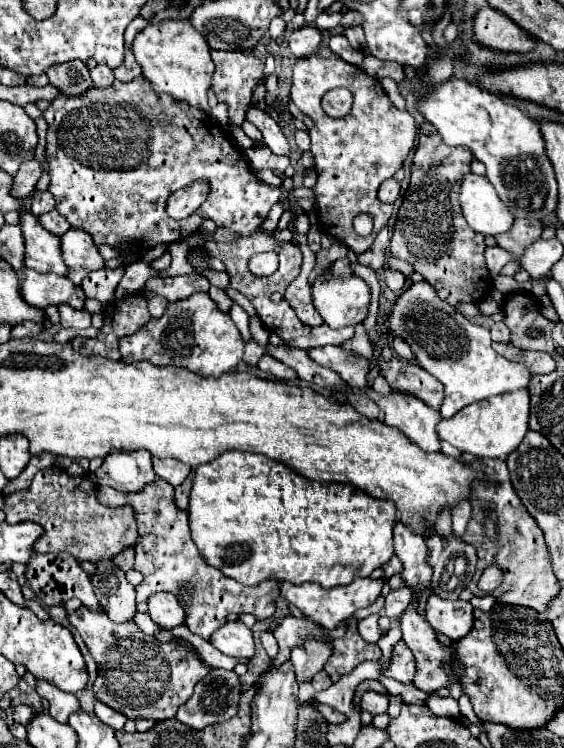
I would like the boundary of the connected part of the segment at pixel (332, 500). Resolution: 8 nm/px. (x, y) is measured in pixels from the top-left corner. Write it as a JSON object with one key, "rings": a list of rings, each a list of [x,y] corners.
{"rings":[[[237,450],[223,452],[213,462],[197,466],[191,496],[189,496],[189,528],[191,528],[191,536],[193,536],[193,542],[197,544],[199,552],[203,554],[203,558],[207,560],[209,566],[219,568],[225,576],[235,578],[237,582],[241,582],[245,586],[255,586],[263,580],[277,580],[277,582],[287,580],[293,584],[319,582],[323,588],[333,588],[333,586],[345,586],[355,578],[367,578],[375,568],[381,568],[395,554],[393,552],[393,524],[395,524],[395,520],[397,520],[397,510],[391,500],[377,500],[377,498],[369,496],[367,492],[353,488],[351,484],[317,482],[317,480],[309,480],[309,478],[305,480],[301,474],[293,472],[291,468],[287,468],[281,462],[269,460],[267,456],[245,454],[245,452],[237,452]]]}

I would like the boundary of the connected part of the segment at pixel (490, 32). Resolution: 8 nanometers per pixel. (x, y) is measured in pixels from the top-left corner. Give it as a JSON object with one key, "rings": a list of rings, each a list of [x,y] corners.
{"rings":[[[491,6],[477,12],[475,38],[479,44],[501,52],[531,52],[535,46],[531,34],[521,30],[511,18]]]}

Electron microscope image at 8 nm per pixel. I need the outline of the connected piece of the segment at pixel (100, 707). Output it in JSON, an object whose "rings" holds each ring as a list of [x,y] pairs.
{"rings":[[[99,700],[95,702],[95,714],[99,716],[99,720],[101,720],[103,724],[107,724],[107,726],[111,726],[111,728],[115,728],[115,730],[121,730],[123,724],[127,722],[127,718],[125,718],[123,714],[111,710],[109,706],[105,706],[105,704],[99,702]]]}

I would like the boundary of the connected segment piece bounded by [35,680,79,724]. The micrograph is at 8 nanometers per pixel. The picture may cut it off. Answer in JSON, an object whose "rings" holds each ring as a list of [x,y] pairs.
{"rings":[[[45,680],[37,682],[37,688],[41,698],[49,700],[49,716],[53,716],[57,722],[65,724],[67,718],[79,710],[79,700],[73,694],[65,694],[59,688],[55,688],[53,684],[47,684]]]}

